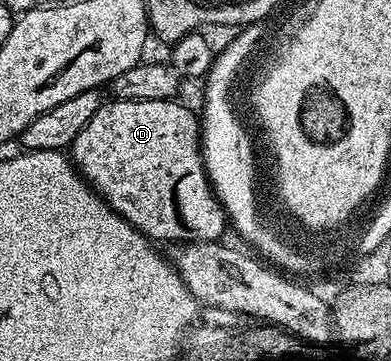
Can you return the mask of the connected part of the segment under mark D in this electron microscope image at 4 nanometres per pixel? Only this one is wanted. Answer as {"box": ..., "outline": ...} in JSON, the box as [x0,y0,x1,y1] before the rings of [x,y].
{"box":[69,99,229,243],"outline":[[[114,99],[103,103],[96,114],[93,115],[89,123],[81,128],[80,134],[73,139],[69,146],[69,156],[71,164],[79,170],[79,176],[91,186],[94,192],[98,193],[107,202],[112,211],[119,217],[123,217],[127,222],[143,233],[152,242],[167,241],[166,243],[178,243],[181,241],[218,241],[224,235],[223,228],[228,228],[229,222],[227,213],[219,198],[215,195],[215,190],[211,187],[211,181],[207,177],[207,169],[203,166],[203,151],[201,148],[201,121],[191,109],[186,109],[183,105],[178,105],[178,100],[168,99],[166,101],[117,101]]]}

